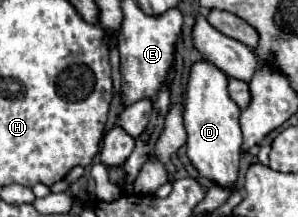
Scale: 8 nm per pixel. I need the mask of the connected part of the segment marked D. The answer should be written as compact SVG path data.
M199 61L191 69L185 95L185 129L187 129L187 157L197 173L221 189L235 189L239 179L241 157L241 127L237 103L227 93L229 77L207 61Z

